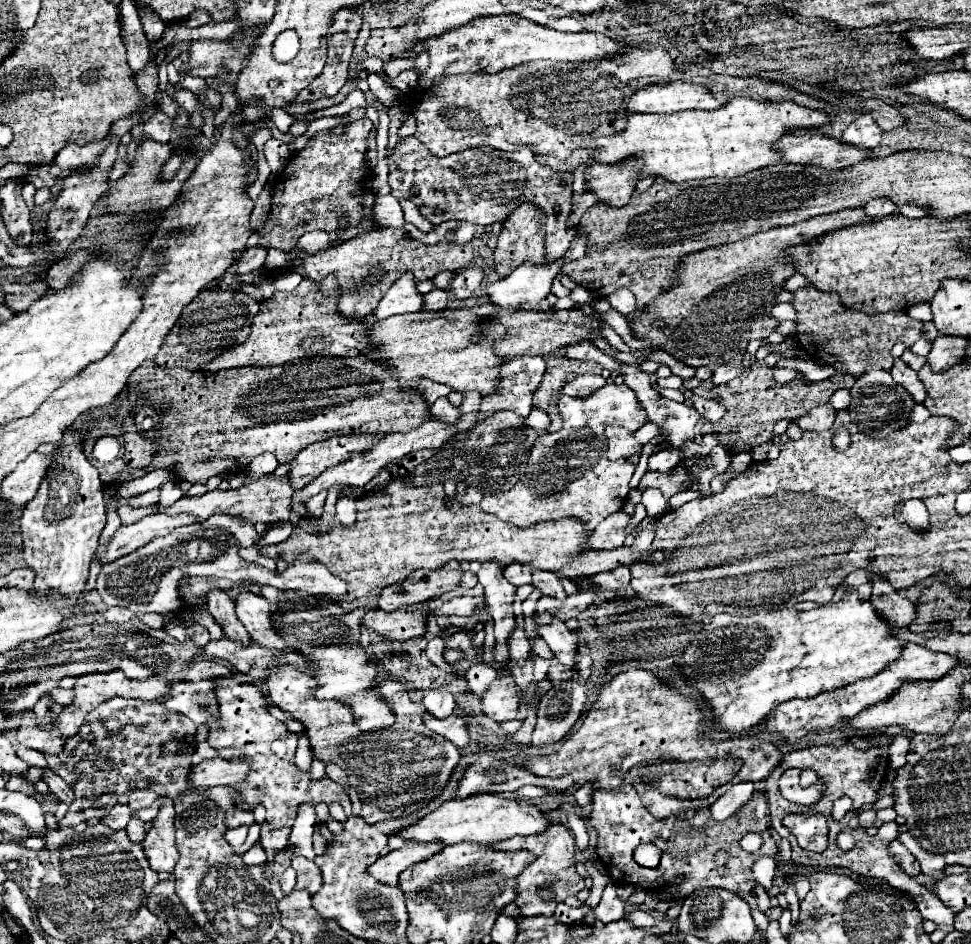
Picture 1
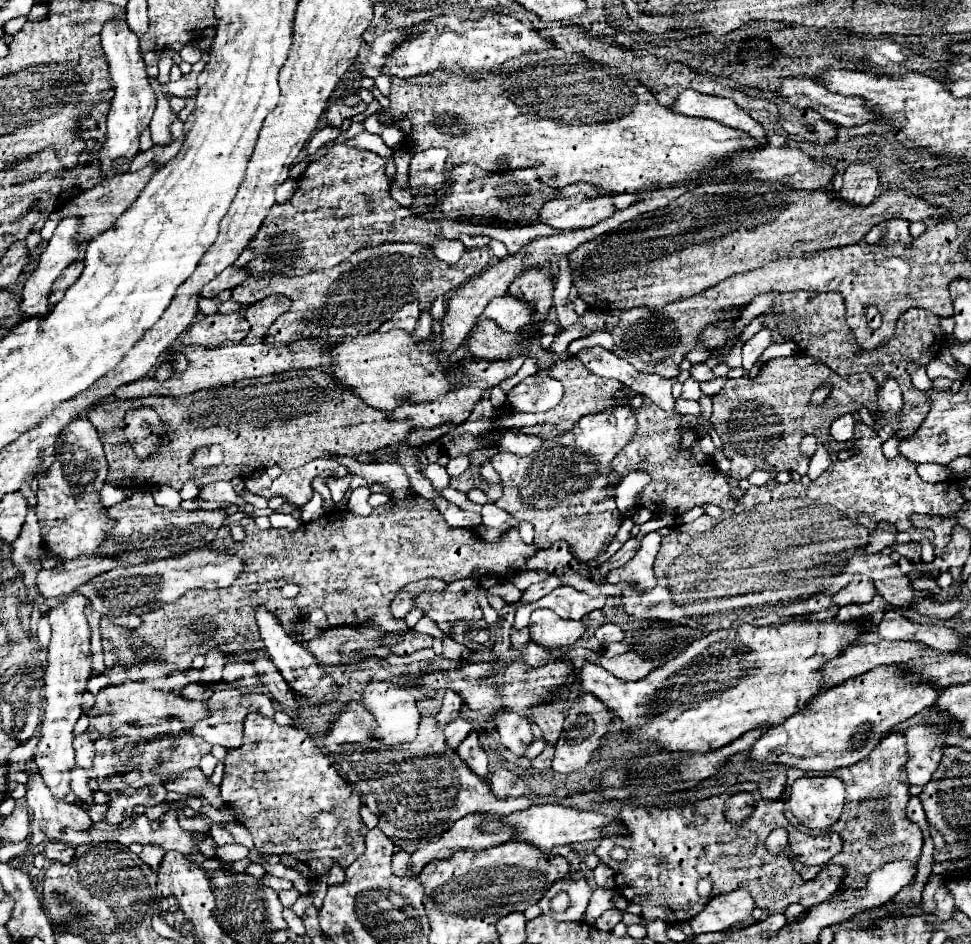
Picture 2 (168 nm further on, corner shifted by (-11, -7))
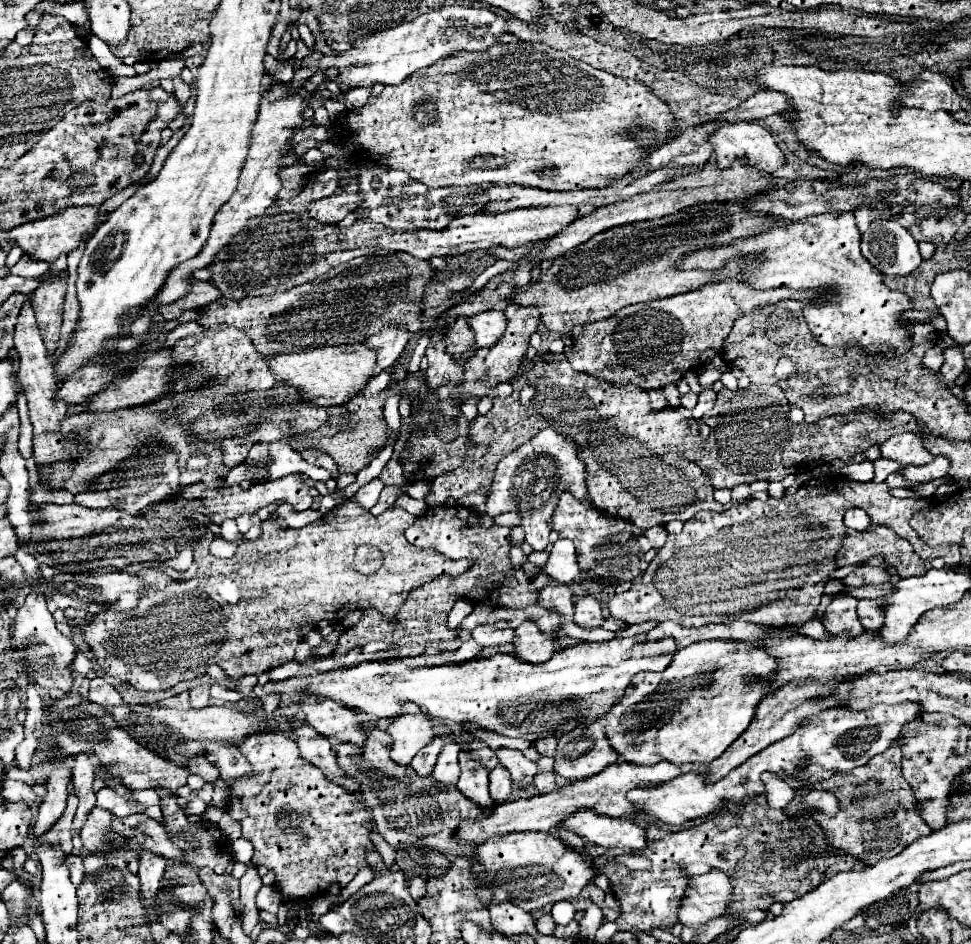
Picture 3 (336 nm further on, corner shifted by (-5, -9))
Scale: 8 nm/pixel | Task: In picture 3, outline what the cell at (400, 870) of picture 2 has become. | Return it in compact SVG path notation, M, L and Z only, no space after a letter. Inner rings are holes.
M404 872L404 874L410 876L410 892L412 892L412 898L414 900L422 898L422 894L424 894L424 880L420 876L412 874L412 872Z

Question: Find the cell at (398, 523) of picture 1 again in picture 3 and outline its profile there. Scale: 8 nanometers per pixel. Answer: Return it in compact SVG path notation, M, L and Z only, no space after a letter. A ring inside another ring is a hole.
M348 500L304 528L278 528L278 522L268 518L260 524L262 534L256 540L246 540L242 546L238 546L238 552L228 560L210 554L208 546L214 540L214 534L206 534L194 546L194 562L198 572L192 580L178 582L156 568L138 572L146 576L150 592L146 592L138 606L126 614L96 614L92 622L82 628L84 640L94 650L98 662L104 662L106 650L112 650L112 646L102 644L106 640L104 628L108 626L134 626L132 630L136 642L142 644L182 644L190 640L194 642L194 678L202 676L208 664L222 666L232 678L262 672L270 666L280 666L294 658L298 643L320 620L334 624L340 622L342 610L366 612L376 608L388 620L396 622L396 614L412 588L418 588L442 574L456 578L470 568L470 560L450 560L438 554L434 548L418 548L410 544L404 536L404 530L412 526L414 520L416 516L398 506L390 506L380 516L374 516L362 510L356 502Z

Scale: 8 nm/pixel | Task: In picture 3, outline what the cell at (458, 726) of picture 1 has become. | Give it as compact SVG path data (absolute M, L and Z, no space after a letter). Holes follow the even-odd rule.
M460 752L460 778L456 784L470 800L484 808L484 814L490 814L494 802L488 794L488 770L482 768L470 758L470 752Z

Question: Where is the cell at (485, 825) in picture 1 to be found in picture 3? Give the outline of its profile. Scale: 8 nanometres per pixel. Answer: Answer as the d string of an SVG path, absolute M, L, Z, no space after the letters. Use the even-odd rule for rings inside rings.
M580 808L558 824L558 832L574 832L586 842L602 848L646 848L646 832L638 824L626 818L610 818L592 812L590 808Z

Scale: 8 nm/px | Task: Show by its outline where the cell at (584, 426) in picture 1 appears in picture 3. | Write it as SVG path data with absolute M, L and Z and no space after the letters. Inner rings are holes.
M554 428L540 430L532 440L510 452L496 466L490 494L486 500L486 514L500 516L514 512L522 516L522 528L526 532L524 542L534 550L546 550L548 534L552 532L550 518L566 490L576 490L578 500L588 500L586 468L580 458L580 450L570 436L558 434Z

